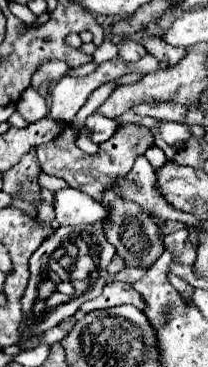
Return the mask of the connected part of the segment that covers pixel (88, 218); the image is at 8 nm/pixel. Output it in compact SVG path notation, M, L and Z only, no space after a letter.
M65 187L55 191L53 195L57 221L61 225L93 225L101 223L109 215L101 203L97 203L79 189Z

